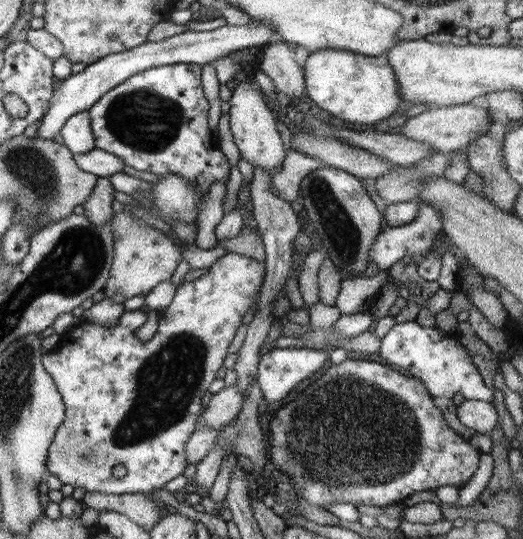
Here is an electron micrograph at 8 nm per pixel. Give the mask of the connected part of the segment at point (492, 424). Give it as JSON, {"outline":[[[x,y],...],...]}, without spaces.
{"outline":[[[466,399],[452,411],[457,414],[461,424],[478,434],[489,435],[499,424],[499,414],[492,403]]]}

